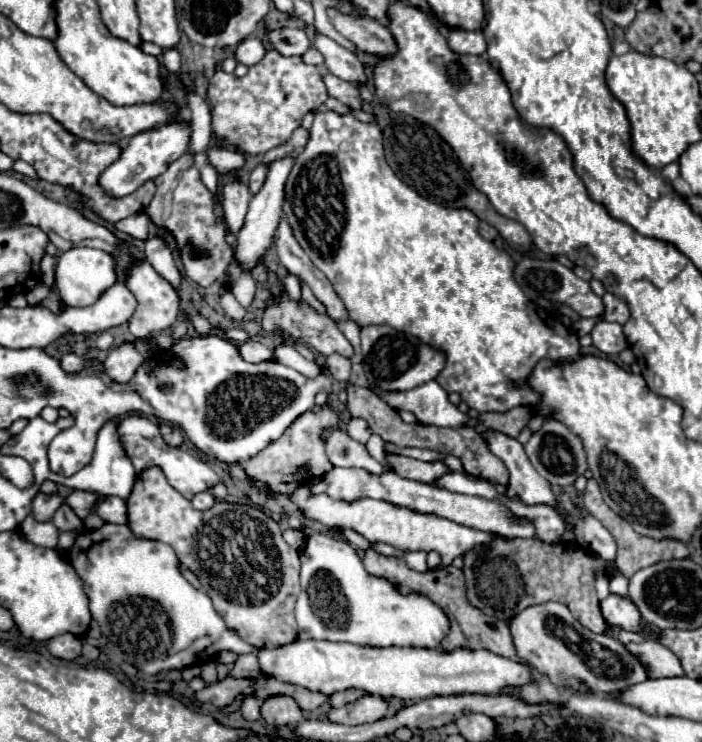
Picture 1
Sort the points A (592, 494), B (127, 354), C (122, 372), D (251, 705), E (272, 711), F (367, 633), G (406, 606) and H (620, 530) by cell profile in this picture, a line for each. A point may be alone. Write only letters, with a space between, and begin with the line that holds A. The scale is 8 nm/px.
A H
B C
D
E
F G

